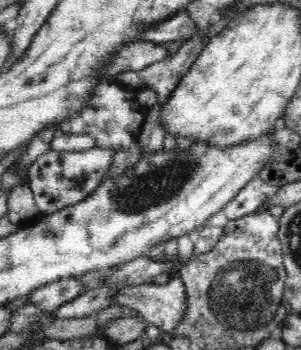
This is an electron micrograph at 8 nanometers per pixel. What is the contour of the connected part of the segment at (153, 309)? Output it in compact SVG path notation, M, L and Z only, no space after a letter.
M172 276L168 283L154 285L151 282L121 287L112 298L112 304L128 306L149 323L158 326L162 333L171 333L186 311L186 290L179 276Z

